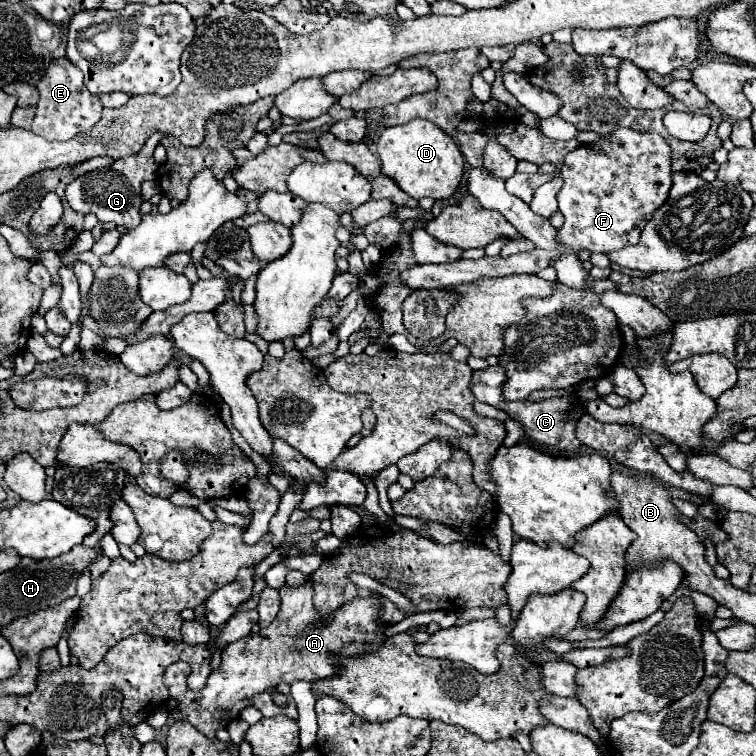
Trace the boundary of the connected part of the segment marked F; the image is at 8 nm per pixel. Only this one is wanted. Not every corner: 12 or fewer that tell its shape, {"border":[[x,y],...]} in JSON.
{"border":[[620,128],[560,168],[556,238],[638,244],[672,186],[660,134]]}

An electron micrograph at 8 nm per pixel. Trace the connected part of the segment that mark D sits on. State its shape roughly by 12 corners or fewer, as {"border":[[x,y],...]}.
{"border":[[430,120],[384,128],[382,172],[416,200],[450,198],[464,156]]}

